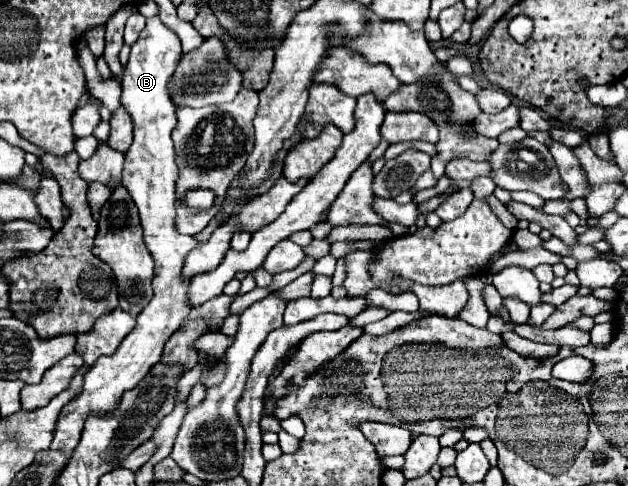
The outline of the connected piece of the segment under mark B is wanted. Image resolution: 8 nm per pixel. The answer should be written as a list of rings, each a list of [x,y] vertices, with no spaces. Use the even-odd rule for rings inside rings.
[[[159,16],[149,18],[147,26],[139,34],[137,42],[131,46],[129,62],[123,70],[123,94],[121,104],[131,114],[133,120],[133,144],[125,152],[125,168],[123,168],[123,186],[131,194],[143,226],[143,236],[147,250],[155,260],[155,278],[153,278],[153,298],[145,306],[145,310],[137,316],[135,330],[123,338],[119,350],[107,358],[99,358],[93,368],[85,374],[83,392],[69,402],[57,420],[53,448],[71,456],[75,446],[79,444],[83,424],[91,414],[111,414],[119,404],[119,398],[135,388],[161,358],[165,342],[171,334],[181,326],[183,318],[189,315],[192,306],[189,304],[187,290],[189,283],[183,283],[183,262],[185,256],[197,246],[193,236],[183,236],[175,230],[175,152],[171,132],[177,124],[175,106],[167,94],[167,82],[175,72],[181,58],[181,42],[179,36],[169,30]]]

